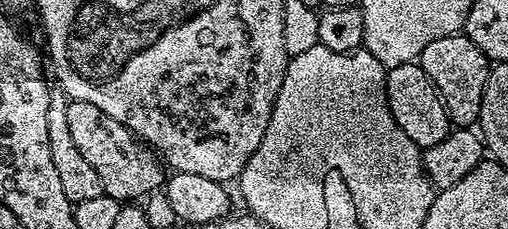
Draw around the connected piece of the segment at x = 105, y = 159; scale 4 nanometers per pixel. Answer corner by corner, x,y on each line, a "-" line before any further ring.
70,100
65,107
65,121
69,125
69,134
73,136
73,145
77,145
81,157
85,157
85,161
89,161
100,175
103,194
120,201
143,201
164,186
165,167
160,156
136,139
130,129
121,125
121,121
113,121
109,113
101,113
97,105

